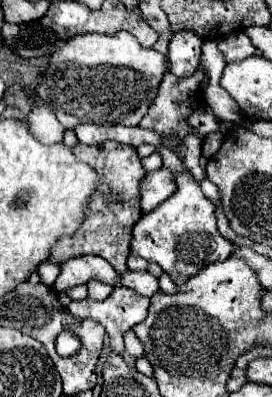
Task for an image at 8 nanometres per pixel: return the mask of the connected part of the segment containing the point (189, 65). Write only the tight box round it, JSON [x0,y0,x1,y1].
[168,32,202,76]

